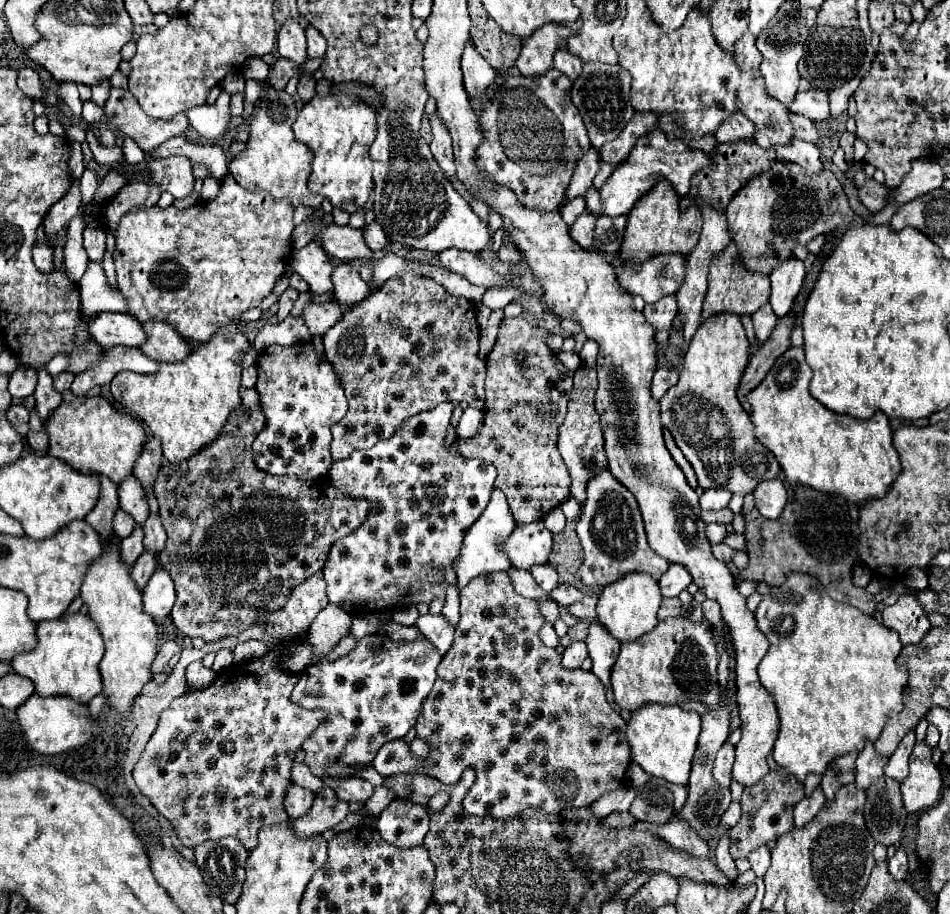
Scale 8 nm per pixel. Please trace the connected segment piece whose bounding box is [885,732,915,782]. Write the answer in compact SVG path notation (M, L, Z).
M909 732L909 736L903 738L903 742L899 744L899 748L895 750L895 754L889 758L889 762L887 762L887 766L885 766L885 776L887 776L887 778L893 778L893 780L901 782L903 778L909 776L907 762L909 762L913 744L915 744L915 732Z

